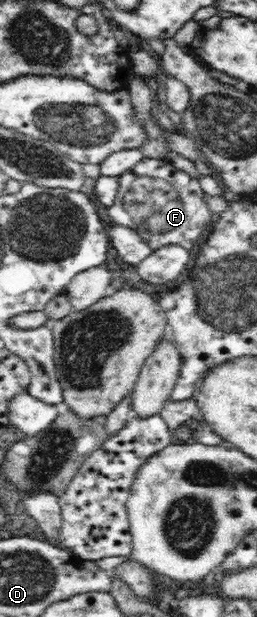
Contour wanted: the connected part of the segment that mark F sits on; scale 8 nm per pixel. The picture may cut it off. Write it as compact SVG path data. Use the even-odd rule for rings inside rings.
M146 157L117 178L116 200L107 208L107 214L116 225L134 230L152 252L171 245L180 246L193 255L200 251L218 216L208 210L199 179L177 170L165 160Z

